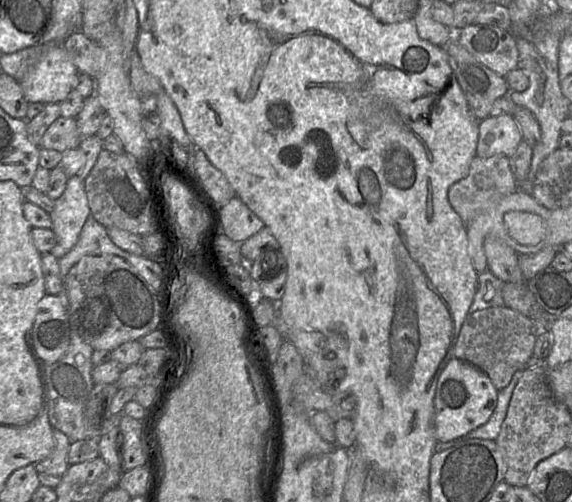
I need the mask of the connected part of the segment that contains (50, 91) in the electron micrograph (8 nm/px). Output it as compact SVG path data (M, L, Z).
M51 45L19 81L28 103L59 103L75 89L79 72L63 45Z

